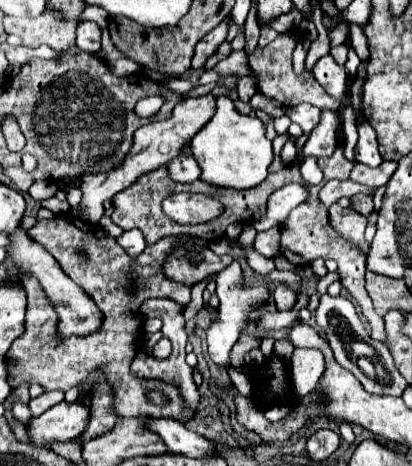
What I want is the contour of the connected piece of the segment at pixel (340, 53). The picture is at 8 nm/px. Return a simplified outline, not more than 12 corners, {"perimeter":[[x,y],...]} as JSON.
{"perimeter":[[342,42],[332,46],[332,58],[344,66],[350,42]]}

